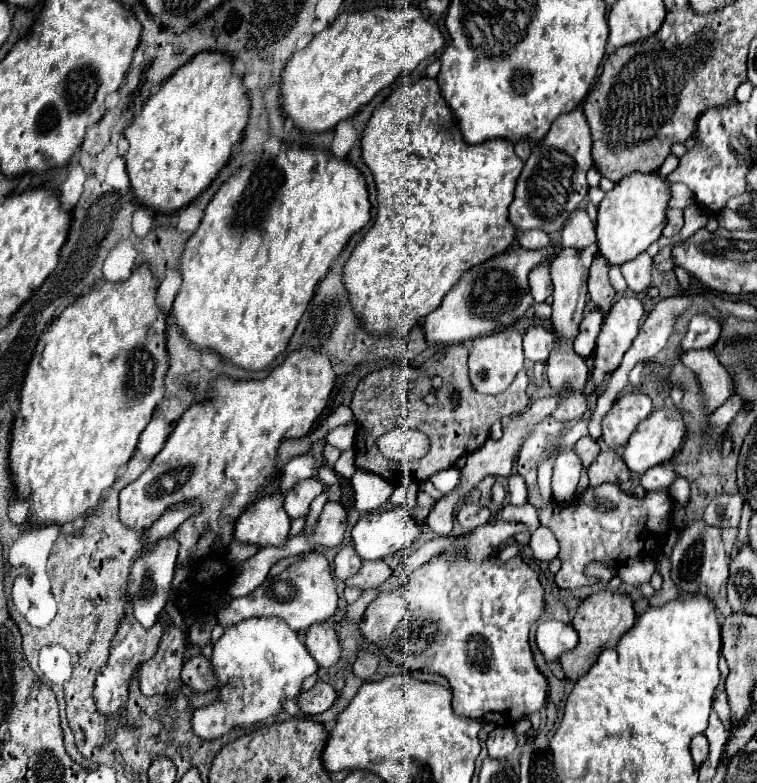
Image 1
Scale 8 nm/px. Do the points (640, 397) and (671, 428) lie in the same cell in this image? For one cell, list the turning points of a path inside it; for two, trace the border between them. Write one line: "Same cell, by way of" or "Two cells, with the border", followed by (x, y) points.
Two cells, with the border (621, 450), (623, 450), (626, 447), (627, 441), (634, 435), (634, 432), (636, 432), (638, 426), (653, 412)

